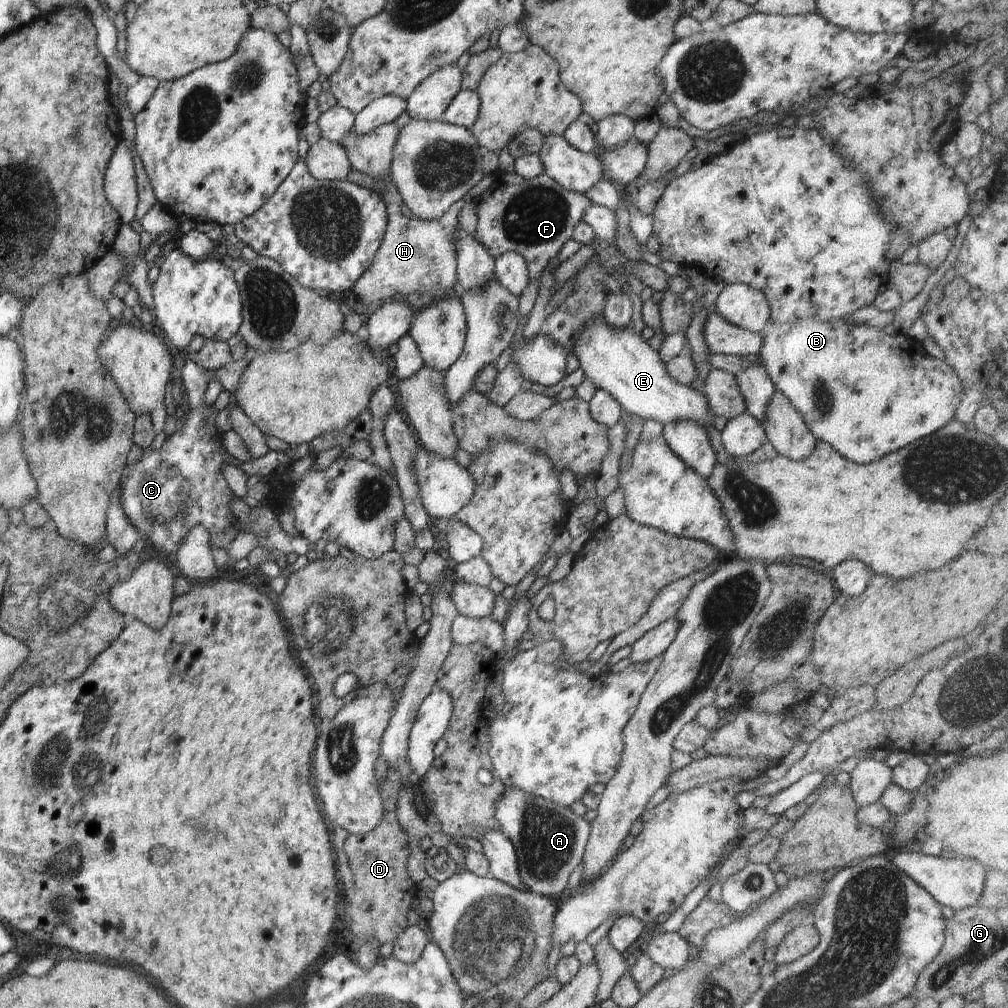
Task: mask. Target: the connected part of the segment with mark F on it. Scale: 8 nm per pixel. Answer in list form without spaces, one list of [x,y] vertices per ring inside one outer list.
[[[494,172],[495,184],[476,198],[478,207],[477,230],[473,237],[496,259],[502,253],[512,251],[524,257],[530,281],[536,282],[546,270],[550,261],[560,252],[566,241],[572,238],[575,226],[583,220],[585,210],[592,204],[586,195],[578,194],[560,186],[548,175],[542,173],[531,179],[523,179],[515,172]]]

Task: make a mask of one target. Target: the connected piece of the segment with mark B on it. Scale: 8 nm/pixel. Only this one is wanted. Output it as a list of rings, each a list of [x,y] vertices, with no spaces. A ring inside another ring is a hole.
[[[802,317],[794,322],[787,322],[779,325],[770,322],[762,334],[762,346],[758,356],[765,366],[768,376],[774,383],[775,390],[779,390],[791,403],[792,406],[802,415],[804,422],[810,429],[810,432],[821,441],[827,442],[833,446],[844,458],[860,464],[874,462],[890,452],[896,452],[904,448],[906,444],[924,438],[929,434],[935,433],[943,426],[946,426],[955,418],[956,409],[961,401],[962,392],[964,391],[961,378],[958,378],[956,371],[943,360],[936,360],[935,357],[928,355],[921,341],[917,341],[907,334],[898,334],[891,332],[889,329],[879,329],[871,326],[862,326],[852,321],[844,319],[832,319],[823,321],[818,317]]]

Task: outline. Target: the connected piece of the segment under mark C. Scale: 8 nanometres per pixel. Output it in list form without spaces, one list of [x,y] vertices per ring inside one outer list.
[[[191,358],[186,362],[182,384],[188,400],[188,419],[179,424],[161,449],[144,449],[141,457],[123,470],[119,482],[119,499],[127,505],[128,520],[146,540],[146,546],[152,544],[167,555],[177,552],[188,533],[198,525],[208,531],[211,548],[218,546],[226,551],[240,533],[230,506],[234,494],[221,471],[228,452],[216,440],[217,426],[211,420],[217,412],[212,405],[204,404],[208,378]]]

